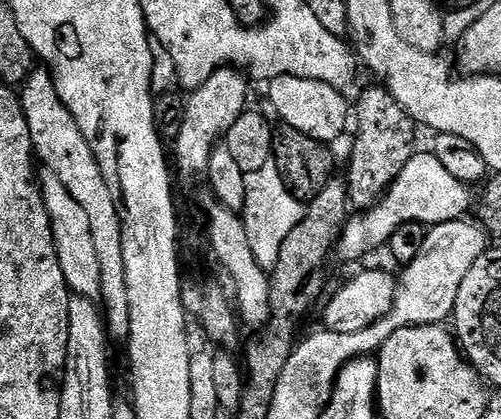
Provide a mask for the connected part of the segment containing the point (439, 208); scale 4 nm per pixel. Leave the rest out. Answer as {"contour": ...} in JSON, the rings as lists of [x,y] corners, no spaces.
{"contour":[[[433,152],[415,153],[412,160],[400,172],[400,176],[390,185],[375,206],[347,217],[346,226],[342,229],[342,237],[338,239],[336,247],[337,257],[342,257],[346,262],[354,262],[373,250],[378,250],[389,243],[392,232],[401,226],[417,224],[424,227],[439,226],[445,222],[456,222],[467,217],[466,209],[471,209],[471,187],[467,183],[456,180],[444,164],[440,164],[438,155]]]}

